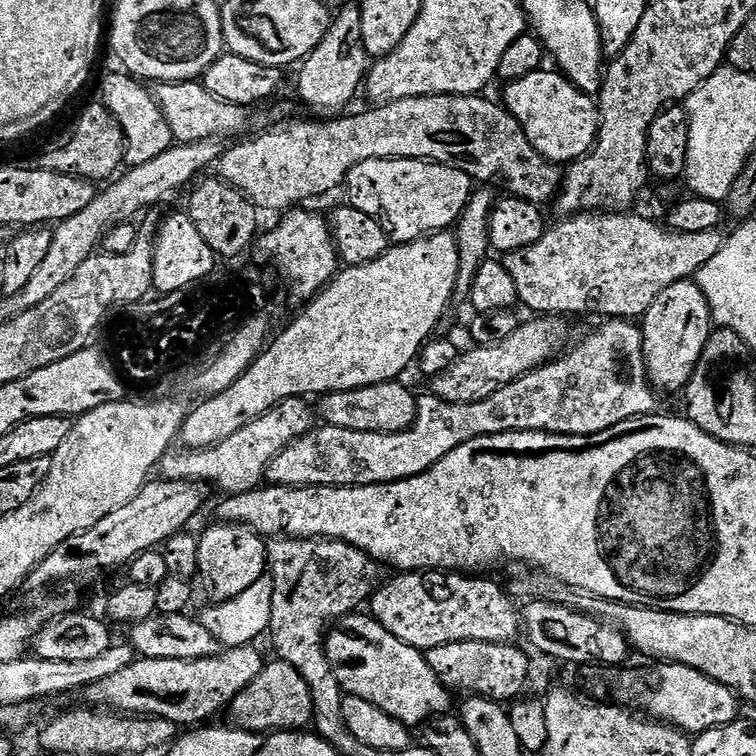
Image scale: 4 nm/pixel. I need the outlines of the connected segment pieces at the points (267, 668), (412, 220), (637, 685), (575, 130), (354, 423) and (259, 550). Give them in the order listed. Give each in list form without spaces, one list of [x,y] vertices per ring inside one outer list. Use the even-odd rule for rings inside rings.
[[[279,658],[265,663],[262,674],[238,694],[232,703],[228,705],[227,715],[232,715],[231,723],[246,732],[291,732],[304,730],[312,724],[312,699],[310,698],[310,686],[306,686],[306,678],[294,670],[285,660]]]
[[[367,160],[358,162],[358,166],[350,170],[342,188],[348,191],[350,207],[362,210],[362,214],[370,214],[370,218],[377,220],[388,231],[389,241],[408,244],[421,236],[451,229],[459,221],[473,194],[474,181],[462,170],[450,164],[436,164],[432,160]]]
[[[660,662],[652,667],[656,668],[625,667],[620,670],[625,672],[613,678],[611,699],[632,710],[645,708],[648,711],[645,713],[651,719],[670,724],[685,734],[699,734],[711,728],[721,728],[732,724],[741,715],[741,701],[736,693],[714,678],[681,664]]]
[[[541,70],[534,74],[526,74],[526,78],[518,78],[507,85],[502,97],[502,103],[513,118],[520,123],[530,146],[538,150],[538,154],[545,156],[553,164],[567,166],[574,160],[583,160],[593,151],[600,135],[600,110],[597,101],[589,93],[575,88],[559,71]]]
[[[387,380],[374,386],[362,386],[354,390],[329,392],[319,397],[318,416],[325,425],[342,430],[358,430],[359,432],[405,432],[416,420],[417,397],[412,397],[410,389],[400,380]]]
[[[216,522],[213,525],[213,528],[206,529],[198,536],[200,541],[198,546],[198,566],[200,567],[198,576],[199,579],[202,578],[208,583],[208,588],[212,591],[213,601],[236,599],[268,572],[268,545],[265,537],[259,536],[254,529],[247,528],[245,524]]]

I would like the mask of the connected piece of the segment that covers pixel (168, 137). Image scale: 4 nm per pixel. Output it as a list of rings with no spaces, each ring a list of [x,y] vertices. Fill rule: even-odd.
[[[117,70],[105,78],[104,85],[100,88],[104,95],[101,96],[103,104],[112,111],[124,131],[124,164],[128,168],[137,168],[142,166],[142,162],[151,162],[174,144],[170,122],[160,109],[155,95],[143,87],[147,88],[137,77]]]

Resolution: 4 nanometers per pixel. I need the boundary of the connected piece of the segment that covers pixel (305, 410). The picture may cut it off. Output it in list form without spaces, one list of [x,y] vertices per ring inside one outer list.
[[[295,396],[274,406],[262,418],[250,422],[250,426],[242,426],[238,434],[230,434],[214,448],[194,448],[191,450],[169,450],[160,459],[158,472],[165,480],[191,480],[201,486],[217,484],[221,493],[229,496],[253,492],[261,487],[268,471],[268,464],[282,454],[286,446],[295,440],[301,440],[314,427],[314,408],[308,405],[307,399]]]

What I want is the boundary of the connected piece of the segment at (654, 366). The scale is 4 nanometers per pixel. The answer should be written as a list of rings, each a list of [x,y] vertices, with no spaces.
[[[695,279],[666,286],[666,290],[658,294],[654,306],[650,306],[650,310],[644,313],[642,331],[644,360],[653,387],[661,393],[687,389],[688,379],[694,374],[702,350],[708,345],[708,335],[714,331],[712,311],[708,309],[706,294],[702,294]]]

